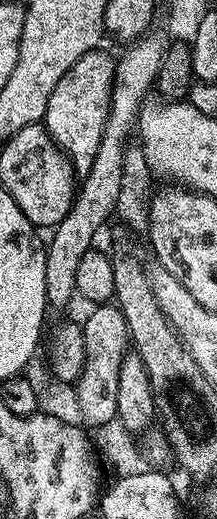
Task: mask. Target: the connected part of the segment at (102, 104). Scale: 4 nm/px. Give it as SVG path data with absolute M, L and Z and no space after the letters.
M102 49L89 51L56 81L56 89L52 89L52 97L48 97L46 132L69 160L75 176L86 175L88 169L92 169L92 161L96 161L96 149L100 149L100 137L104 137L104 125L110 112L114 64L115 60L109 59Z

